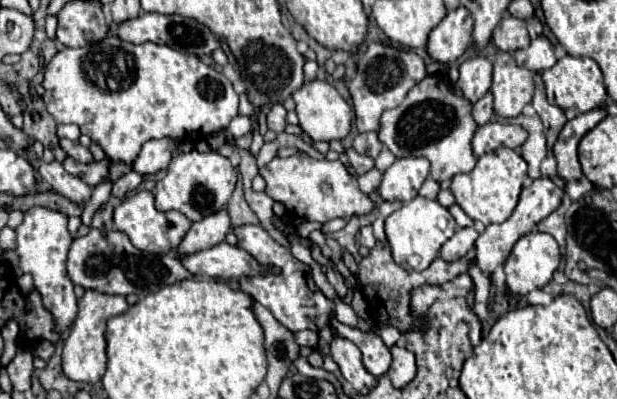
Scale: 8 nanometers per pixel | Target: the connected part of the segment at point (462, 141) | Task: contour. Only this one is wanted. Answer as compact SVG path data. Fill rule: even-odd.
M426 76L404 98L404 102L382 114L380 142L390 148L396 158L424 156L430 160L430 176L436 182L450 180L460 172L470 172L476 166L472 152L472 136L478 124L472 118L472 102L452 94L446 78Z

